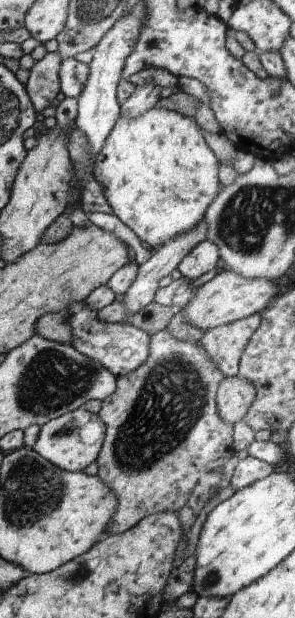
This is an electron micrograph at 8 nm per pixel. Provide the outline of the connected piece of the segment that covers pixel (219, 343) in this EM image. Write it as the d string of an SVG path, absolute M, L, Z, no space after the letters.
M253 314L240 320L208 329L201 341L201 347L213 361L213 365L223 373L223 377L236 377L243 357L243 351L259 329L262 314Z

